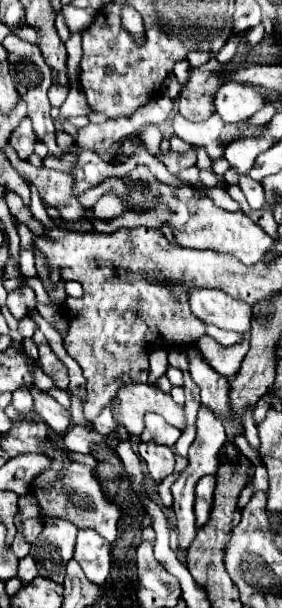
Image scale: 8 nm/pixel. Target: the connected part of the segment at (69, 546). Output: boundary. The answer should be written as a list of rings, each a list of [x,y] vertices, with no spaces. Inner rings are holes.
[[[62,518],[44,520],[44,530],[30,548],[30,556],[34,558],[36,567],[40,568],[40,576],[46,576],[46,570],[50,568],[50,576],[56,582],[64,580],[64,562],[72,558],[76,532],[78,528],[70,520],[62,520]],[[52,560],[54,566],[46,566]]]

